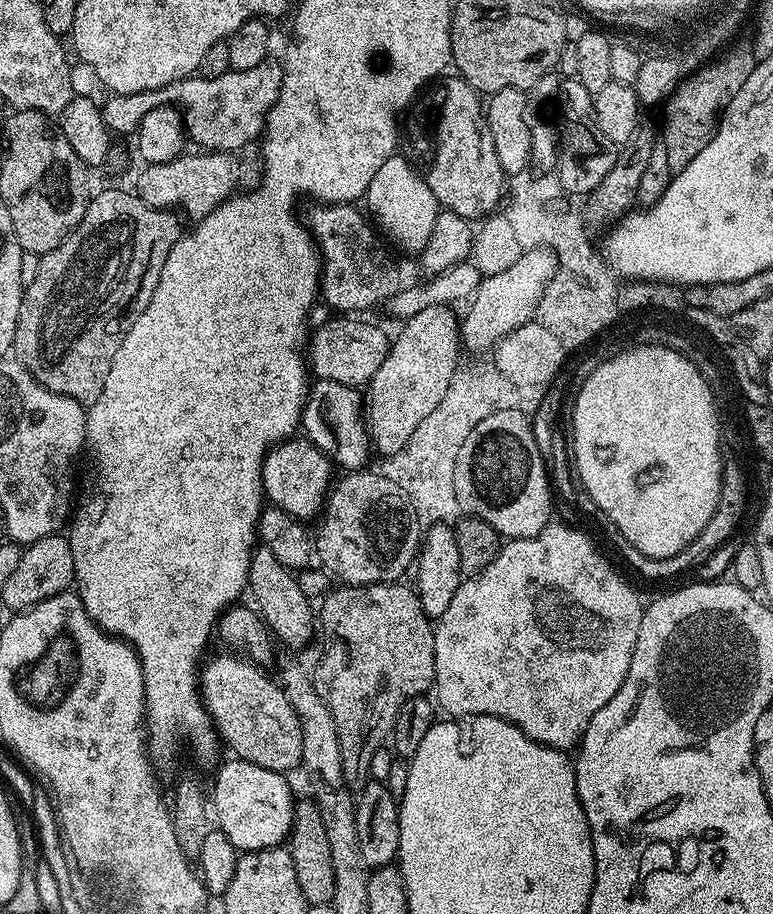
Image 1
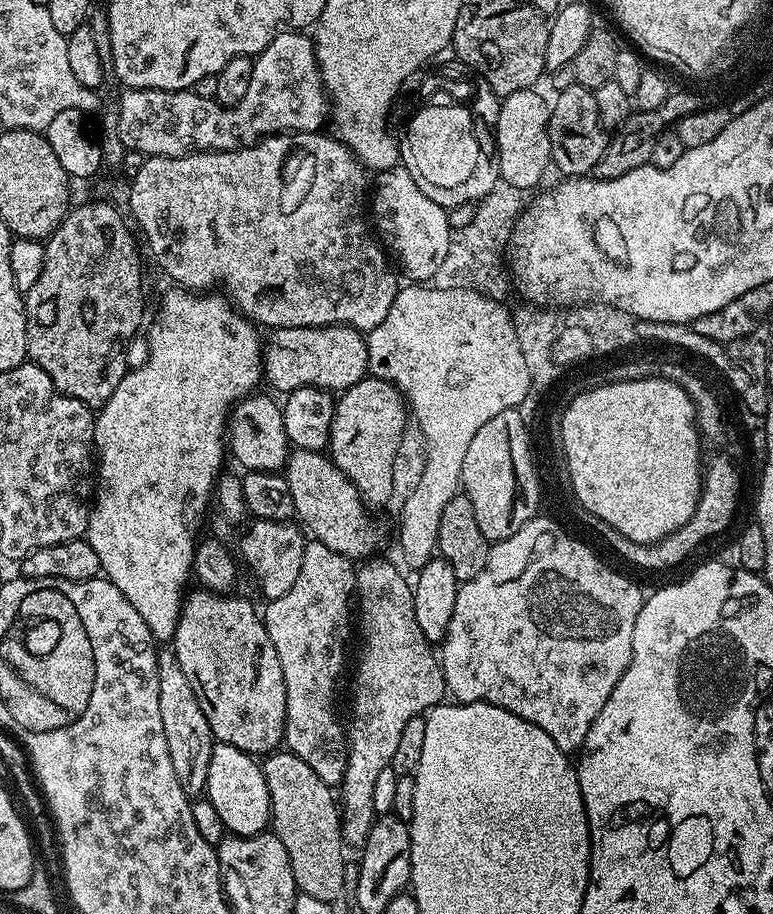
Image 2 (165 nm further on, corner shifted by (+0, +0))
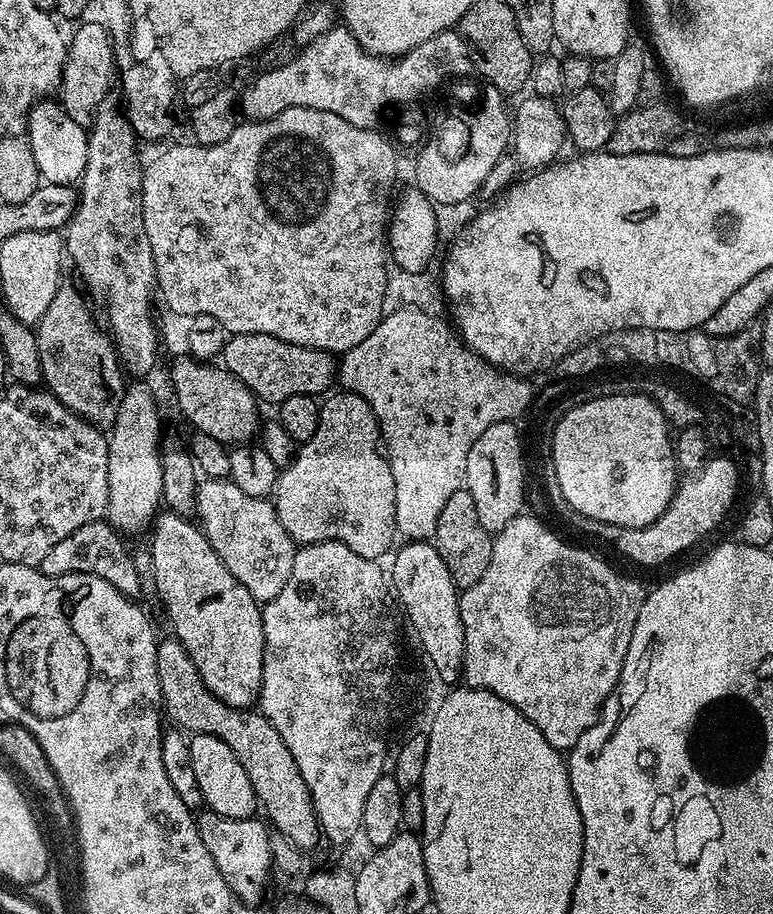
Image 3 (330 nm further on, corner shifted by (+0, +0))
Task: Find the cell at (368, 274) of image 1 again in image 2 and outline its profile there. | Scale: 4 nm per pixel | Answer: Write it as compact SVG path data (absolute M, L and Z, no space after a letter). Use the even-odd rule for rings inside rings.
M318 131L318 132L281 132L281 133L279 133L279 134L277 134L277 135L275 135L275 136L265 136L265 137L264 137L264 139L263 139L263 140L257 140L257 141L256 141L256 143L255 143L255 144L253 144L253 145L251 145L251 146L249 146L249 147L246 147L246 148L235 148L235 149L234 149L234 151L233 151L233 152L192 152L192 153L191 153L191 154L189 154L189 155L188 155L188 156L150 156L150 157L147 157L147 159L145 159L145 162L144 162L144 165L143 165L143 166L142 166L142 168L141 168L141 170L140 170L140 171L139 171L139 172L138 172L138 174L137 174L137 176L136 176L136 177L134 177L134 178L132 178L132 179L131 179L131 181L132 181L132 188L133 188L133 189L132 189L132 191L131 191L131 199L130 199L130 205L131 205L131 209L132 209L132 211L133 211L133 218L134 218L134 220L135 220L135 227L136 227L136 228L137 228L137 229L138 229L138 232L139 232L139 228L140 228L140 232L141 232L141 233L140 233L140 232L139 232L139 235L140 235L140 236L141 236L141 237L142 237L142 240L143 240L143 236L142 236L142 235L144 235L144 240L145 240L145 241L144 241L144 240L143 240L143 243L144 243L144 244L145 244L145 245L146 245L146 248L147 248L147 244L146 244L146 243L148 243L148 248L149 248L149 250L150 250L150 251L152 251L152 256L153 256L153 258L154 258L154 259L156 259L156 264L157 264L157 266L158 266L158 267L160 267L160 268L161 268L161 270L162 270L162 271L164 271L164 272L165 272L165 274L166 274L166 275L168 275L168 276L169 276L169 278L170 278L170 279L172 279L172 281L171 281L171 283L172 283L172 284L173 284L173 285L176 285L176 286L179 286L179 287L181 287L181 288L183 288L183 289L185 289L185 290L187 290L187 291L189 291L189 292L194 292L194 293L197 293L197 294L204 294L204 293L207 293L207 292L208 292L208 291L209 291L209 290L216 290L216 289L219 289L219 288L216 288L216 287L218 287L218 286L219 286L219 284L221 284L221 286L222 286L222 287L224 287L224 289L222 289L222 292L223 292L223 295L224 295L224 296L225 296L225 297L227 297L227 299L228 299L228 300L229 300L229 301L230 301L230 303L231 303L231 305L232 305L232 307L233 307L233 308L235 308L235 309L236 309L236 311L237 311L237 312L239 312L239 313L240 313L240 315L241 315L241 316L245 316L245 317L246 317L246 319L247 319L247 320L250 320L250 321L252 321L252 323L253 323L253 324L255 324L255 325L257 325L257 326L263 326L263 324L265 324L265 326L266 326L266 327L265 327L265 329L268 329L268 330L271 330L271 329L274 329L274 328L321 328L321 327L322 327L322 326L330 326L330 325L331 325L331 324L348 324L348 325L349 325L349 326L350 326L350 327L351 327L351 328L358 328L358 329L360 329L360 331L361 331L361 332L363 332L363 333L365 333L365 334L367 334L367 333L369 333L369 332L371 332L371 331L372 331L372 328L373 328L373 327L374 327L374 326L378 326L378 322L382 322L382 318L386 318L386 313L388 313L388 312L389 312L389 311L390 311L390 306L394 306L394 298L395 298L395 297L396 297L396 293L397 293L397 291L398 291L398 283L397 283L397 284L396 284L396 276L397 276L397 273L396 273L396 272L395 272L395 271L393 271L393 272L394 272L394 273L392 273L392 272L391 272L391 270L390 270L390 269L388 269L388 260L389 260L389 257L388 257L388 256L387 256L387 255L386 255L386 252L385 252L385 249L384 249L384 248L383 248L383 247L381 247L381 245L380 245L380 244L379 244L379 243L377 243L377 241L376 241L376 240L375 240L375 239L374 239L374 236L373 236L373 233L372 233L372 232L371 232L371 231L370 231L370 220L369 220L369 217L368 217L368 216L367 216L367 215L366 215L366 184L365 184L365 188L364 188L364 175L366 175L366 169L365 169L365 167L364 167L364 165L363 165L363 164L361 164L361 163L360 163L360 161L359 161L359 160L357 160L357 158L356 158L356 156L355 156L355 155L353 155L353 153L352 153L352 152L351 152L351 151L349 151L349 149L348 149L348 147L347 147L347 146L346 146L346 145L344 145L344 144L343 144L343 143L341 143L341 141L340 141L340 140L338 140L338 139L336 139L336 137L335 137L335 135L332 135L332 134L328 134L328 136L324 136L324 135L325 135L325 133L324 133L324 132L323 132L323 131Z

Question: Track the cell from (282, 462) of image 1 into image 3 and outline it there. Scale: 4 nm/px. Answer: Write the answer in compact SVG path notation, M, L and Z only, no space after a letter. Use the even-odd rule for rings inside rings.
M188 354L170 364L179 415L185 416L195 431L210 434L210 438L218 438L218 442L229 446L247 444L257 435L262 423L262 415L256 409L258 401L251 390L241 380L234 378L227 368L215 368L214 365L212 362L201 362Z

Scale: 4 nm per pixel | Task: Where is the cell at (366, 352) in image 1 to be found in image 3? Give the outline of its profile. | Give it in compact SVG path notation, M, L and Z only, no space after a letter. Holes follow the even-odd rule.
M270 334L229 335L224 342L222 364L230 374L234 374L234 378L241 380L251 390L257 401L264 403L265 400L272 406L279 406L286 398L294 398L294 394L319 397L320 392L327 393L333 387L333 385L331 386L332 380L334 384L338 376L338 364L333 353L324 352L321 348L294 346L290 342L282 342L282 338L274 338Z

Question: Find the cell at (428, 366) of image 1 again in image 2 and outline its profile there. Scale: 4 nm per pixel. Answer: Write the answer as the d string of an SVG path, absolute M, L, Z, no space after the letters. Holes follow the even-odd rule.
M365 378L347 388L346 391L339 393L335 397L334 403L336 409L330 426L327 455L336 463L338 470L342 470L342 474L346 474L346 478L350 478L350 482L356 487L365 504L375 506L375 504L384 504L387 500L391 501L394 490L393 471L397 465L396 455L398 455L400 443L406 435L404 427L410 424L410 413L404 397L390 382Z

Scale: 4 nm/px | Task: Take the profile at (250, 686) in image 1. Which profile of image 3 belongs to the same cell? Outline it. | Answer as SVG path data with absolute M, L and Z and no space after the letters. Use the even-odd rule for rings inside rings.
M171 510L161 511L151 525L151 532L150 549L154 558L157 594L172 623L171 635L182 642L214 698L226 702L226 706L252 708L260 698L264 665L264 613L261 605L252 597L250 590L246 590L246 586L226 570L222 558L218 558L214 546L210 546L205 538L204 529L189 517L179 516Z

